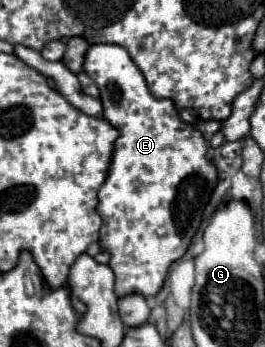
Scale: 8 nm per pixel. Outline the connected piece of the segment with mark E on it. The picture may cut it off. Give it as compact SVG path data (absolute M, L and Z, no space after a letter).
M97 43L85 55L85 73L97 83L101 103L105 105L105 121L111 123L119 135L113 141L113 155L107 179L99 189L97 213L103 223L99 229L99 247L109 253L109 267L115 273L115 295L125 297L137 293L141 297L155 297L163 287L167 269L181 259L197 233L207 201L217 187L217 167L209 157L209 147L203 133L179 119L179 109L169 99L155 99L145 83L143 73L131 61L127 51L119 45Z

